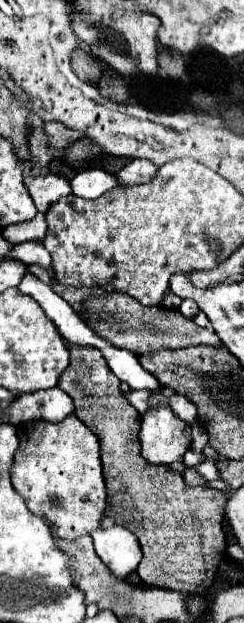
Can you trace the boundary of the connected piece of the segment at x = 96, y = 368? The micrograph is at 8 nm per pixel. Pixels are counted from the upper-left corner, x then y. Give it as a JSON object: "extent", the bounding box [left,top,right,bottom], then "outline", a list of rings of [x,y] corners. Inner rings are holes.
{"extent":[58,342,226,596],"outline":[[[68,342],[66,346],[70,348],[70,366],[64,370],[58,386],[72,398],[74,416],[78,416],[100,442],[100,460],[104,466],[104,480],[108,490],[106,516],[110,516],[112,520],[116,520],[116,524],[136,534],[144,554],[142,562],[138,564],[138,576],[148,586],[174,590],[184,596],[204,596],[206,590],[212,586],[218,564],[226,552],[226,536],[222,530],[226,496],[214,488],[188,488],[184,486],[182,474],[174,472],[170,466],[156,466],[144,460],[140,454],[138,440],[140,412],[126,404],[126,398],[120,390],[120,380],[108,368],[102,352],[92,346],[74,346]]]}

